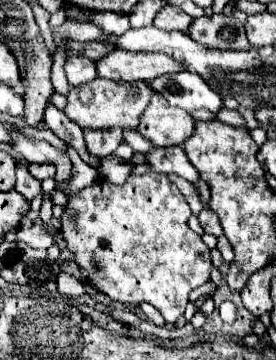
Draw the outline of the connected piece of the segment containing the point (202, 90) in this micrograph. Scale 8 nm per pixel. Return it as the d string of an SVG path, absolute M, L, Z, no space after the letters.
M178 71L170 75L160 75L148 83L152 91L168 99L170 105L182 107L186 111L210 109L218 113L222 109L222 99L214 93L198 73Z

